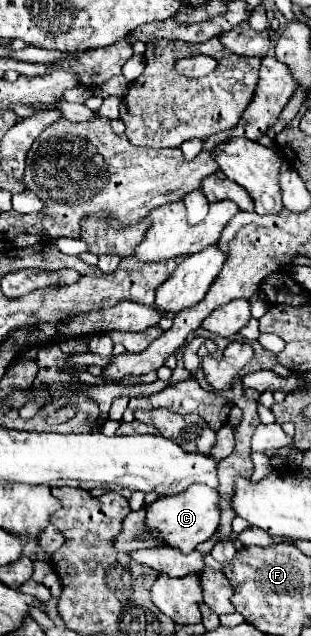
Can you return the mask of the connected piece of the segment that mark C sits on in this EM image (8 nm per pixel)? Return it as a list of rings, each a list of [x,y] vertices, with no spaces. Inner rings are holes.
[[[193,483],[181,493],[159,497],[155,503],[147,505],[147,527],[153,537],[165,539],[169,547],[177,547],[183,553],[191,553],[199,543],[215,535],[221,517],[219,501],[221,501],[219,489],[213,489],[205,483]]]

